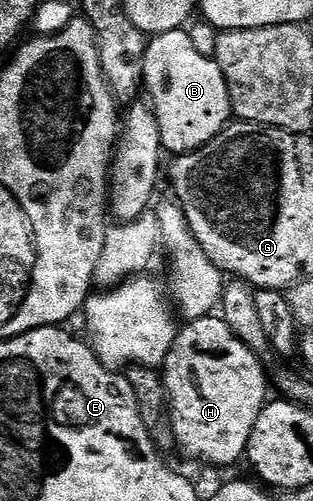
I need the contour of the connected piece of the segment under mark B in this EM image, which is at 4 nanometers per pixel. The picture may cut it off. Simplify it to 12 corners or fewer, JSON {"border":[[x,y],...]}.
{"border":[[184,29],[149,40],[142,89],[172,155],[233,116],[218,63]]}

